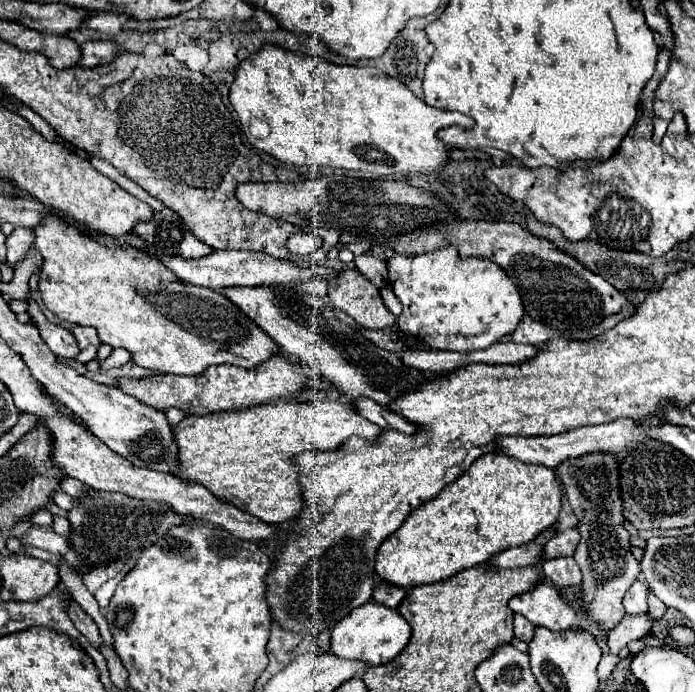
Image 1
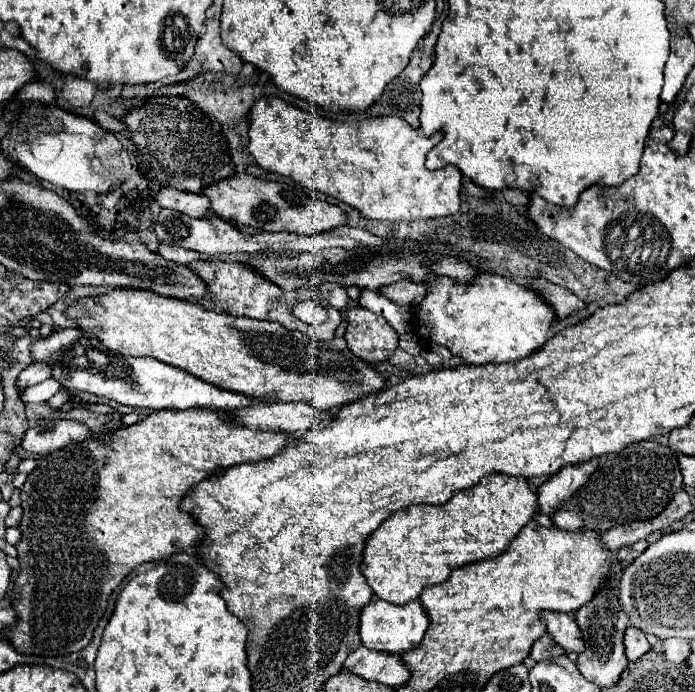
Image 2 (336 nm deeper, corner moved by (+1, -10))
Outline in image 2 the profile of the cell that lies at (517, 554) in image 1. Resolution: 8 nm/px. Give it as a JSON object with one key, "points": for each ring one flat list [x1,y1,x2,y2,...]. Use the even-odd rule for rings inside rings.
{"points":[[591,458,583,464,571,464,563,466,555,476,551,476,545,484,539,488,539,512,545,516,553,514,553,508,563,504,563,500,569,500,575,490,579,490,589,476,597,470,597,458]]}

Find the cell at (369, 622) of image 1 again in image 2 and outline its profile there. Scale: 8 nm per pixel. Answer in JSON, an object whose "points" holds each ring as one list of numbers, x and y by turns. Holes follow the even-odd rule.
{"points":[[373,600,361,610,361,624,359,624,361,644,365,648,379,650,379,652,405,654,405,652,409,652,411,648,415,648,423,640,429,624,431,624,431,620,429,620,429,616,427,616,427,612,425,612,425,608,421,606,419,600,407,602,403,606,395,606,395,604,389,604,389,602]]}

